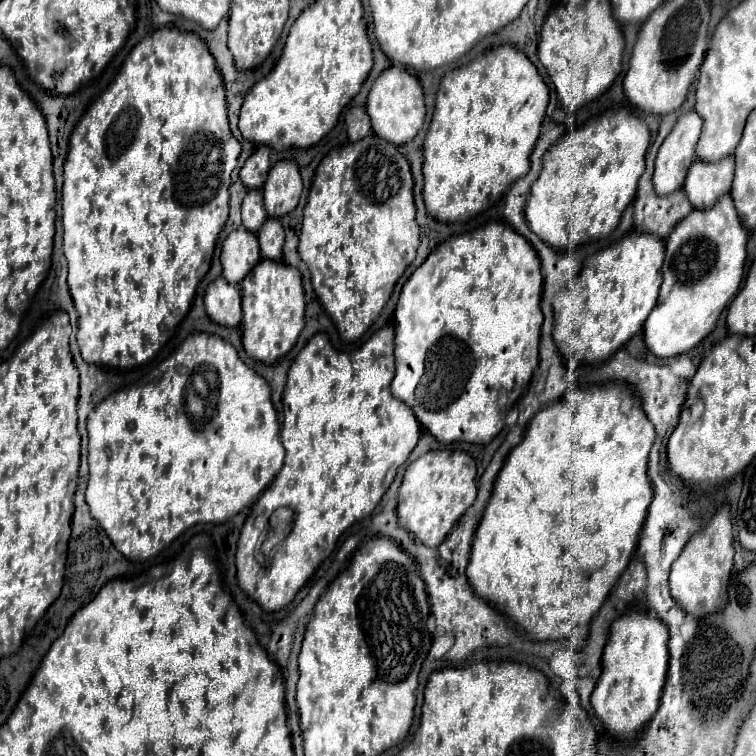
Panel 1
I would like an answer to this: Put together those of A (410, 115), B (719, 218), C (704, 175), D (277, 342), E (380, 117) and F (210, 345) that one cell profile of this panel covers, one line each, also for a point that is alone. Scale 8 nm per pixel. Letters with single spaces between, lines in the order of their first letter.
A E
B
C
D
F

